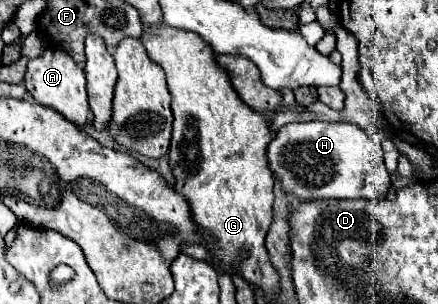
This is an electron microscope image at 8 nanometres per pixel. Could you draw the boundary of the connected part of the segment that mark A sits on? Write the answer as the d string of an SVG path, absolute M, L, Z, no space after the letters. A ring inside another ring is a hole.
M48 48L40 58L28 62L24 86L38 104L54 108L64 118L74 122L78 128L84 128L84 124L88 122L88 96L86 96L84 70L64 50Z

